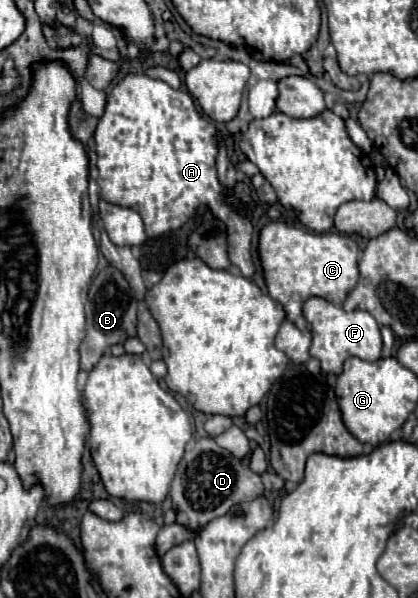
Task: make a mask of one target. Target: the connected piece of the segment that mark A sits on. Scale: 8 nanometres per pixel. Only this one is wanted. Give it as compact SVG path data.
M129 73L119 81L107 99L103 117L95 129L95 153L97 153L97 183L101 187L101 199L135 209L145 223L149 237L159 237L167 231L183 227L199 205L207 205L217 219L227 225L229 257L243 277L253 279L255 265L251 259L251 233L253 227L245 215L237 215L233 207L221 203L221 185L217 183L215 159L219 153L221 133L211 119L205 119L195 109L195 101L187 91L175 91L161 79L151 79L145 73Z

